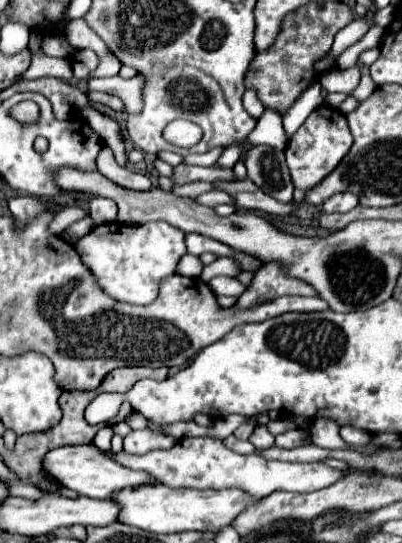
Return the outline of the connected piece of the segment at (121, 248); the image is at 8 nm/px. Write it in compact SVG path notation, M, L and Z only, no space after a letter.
M151 221L145 225L121 225L107 223L97 225L91 233L81 237L75 243L83 265L95 275L101 291L119 299L121 303L131 305L149 305L157 297L157 283L161 277L173 275L177 261L187 253L185 251L185 231L171 227L163 221Z

